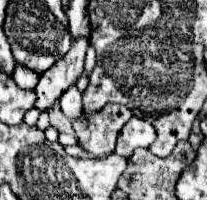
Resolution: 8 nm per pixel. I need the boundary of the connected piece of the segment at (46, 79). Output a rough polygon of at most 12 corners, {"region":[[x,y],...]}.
{"region":[[89,41],[71,51],[41,75],[35,107],[51,109],[79,81]]}

